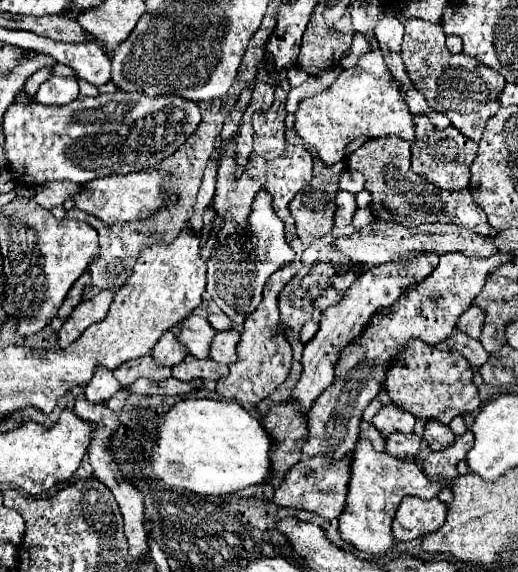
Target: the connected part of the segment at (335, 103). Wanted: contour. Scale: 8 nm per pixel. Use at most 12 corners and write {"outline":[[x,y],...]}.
{"outline":[[382,52],[304,100],[296,132],[324,164],[366,140],[414,142]]}

